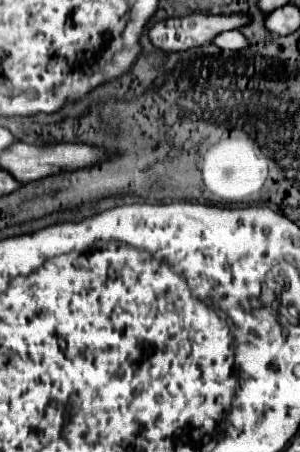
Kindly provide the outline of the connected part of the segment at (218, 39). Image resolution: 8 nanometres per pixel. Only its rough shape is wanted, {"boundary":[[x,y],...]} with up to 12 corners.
{"boundary":[[223,31],[213,43],[235,51],[249,45],[239,31]]}

